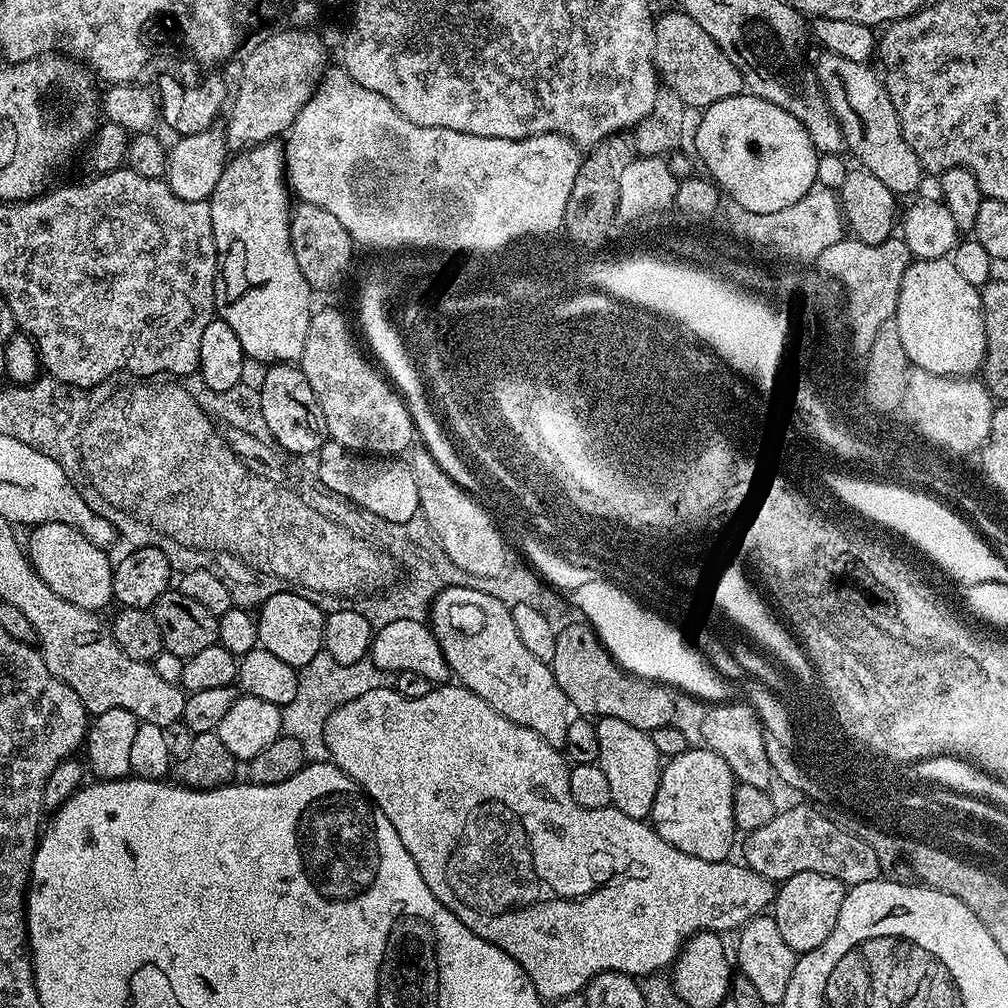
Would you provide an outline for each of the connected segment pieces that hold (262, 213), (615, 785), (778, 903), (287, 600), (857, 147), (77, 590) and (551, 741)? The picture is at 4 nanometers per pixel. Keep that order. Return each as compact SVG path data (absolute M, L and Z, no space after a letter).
M279 139L267 140L264 144L257 144L233 155L222 170L222 178L218 178L218 186L214 186L210 197L210 218L214 226L214 242L216 243L216 316L238 334L238 342L242 342L242 350L249 361L257 360L260 366L271 366L274 364L286 364L299 361L302 354L302 346L306 346L306 334L310 326L310 318L314 311L312 296L314 289L302 278L302 270L298 270L298 262L294 262L292 253L292 243L288 233L288 222L290 219L290 185L286 179L286 169L284 167L284 145Z
M602 716L595 721L595 726L598 734L598 763L610 785L612 807L622 810L622 814L637 822L647 821L652 815L662 769L662 758L651 735L638 730L638 726L630 726L630 722L622 722L622 718Z
M803 872L794 874L794 878L783 881L776 889L776 899L770 909L770 915L776 921L779 932L790 946L790 950L803 954L822 946L838 922L838 913L842 910L846 885L830 874Z
M290 591L279 592L270 598L266 598L263 604L260 605L256 616L259 647L265 648L275 657L280 658L287 665L297 670L306 666L324 647L324 618L326 612L325 609L320 609L315 603L319 604L315 599L309 598L307 595Z
M821 51L816 60L814 79L820 86L834 118L840 124L847 151L860 159L859 167L874 174L897 197L904 198L920 184L922 169L908 139L902 134L894 102L884 88L883 79L871 72L868 64L850 62L842 54Z
M50 522L38 524L31 529L32 537L26 540L28 560L36 573L58 594L58 598L66 598L66 602L74 602L74 606L82 606L82 610L99 613L100 608L113 603L112 599L112 569L113 561L108 561L108 552L90 542L90 538L83 536L65 524Z
M447 588L437 592L436 599L432 601L430 627L440 652L444 655L447 671L453 672L457 676L453 677L463 687L478 694L482 702L510 718L510 722L534 730L534 734L543 738L550 747L563 749L570 719L568 699L566 694L562 694L562 686L558 686L551 667L534 658L534 654L530 654L530 650L522 646L518 638L518 629L514 627L511 607L502 603L498 597L484 592L483 588Z

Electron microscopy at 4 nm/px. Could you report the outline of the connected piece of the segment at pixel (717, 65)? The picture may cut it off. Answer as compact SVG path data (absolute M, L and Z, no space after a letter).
M671 11L661 16L659 13L654 20L654 62L659 83L667 91L678 94L685 105L701 109L722 102L722 98L741 95L745 91L742 74L737 72L734 62L730 62L718 42L685 12Z

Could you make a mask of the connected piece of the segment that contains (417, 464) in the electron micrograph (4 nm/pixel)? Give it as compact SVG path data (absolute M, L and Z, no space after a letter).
M423 446L411 449L410 467L414 474L414 482L418 482L419 515L432 528L436 541L442 546L446 558L458 566L458 570L466 570L473 576L476 572L492 574L503 564L503 553L508 549L501 525L497 524L488 509L484 508L468 493L467 487L455 484L444 473L444 464L439 464Z

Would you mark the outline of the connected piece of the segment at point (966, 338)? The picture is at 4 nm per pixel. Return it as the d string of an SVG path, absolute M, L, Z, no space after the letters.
M948 258L913 259L902 278L894 319L898 326L898 338L902 338L902 347L906 349L906 358L913 369L939 376L972 378L984 366L986 354L984 307L980 301L980 288L972 285L950 261Z

